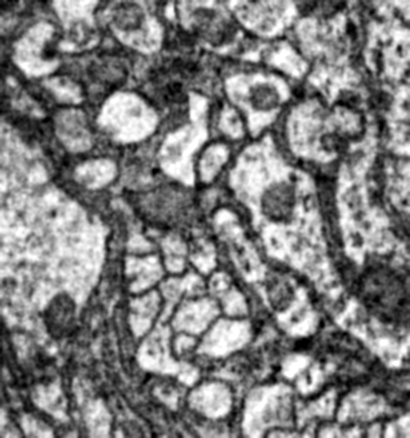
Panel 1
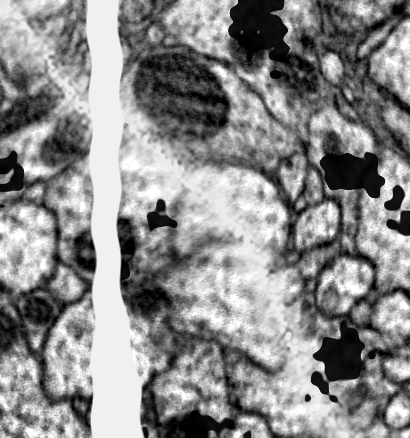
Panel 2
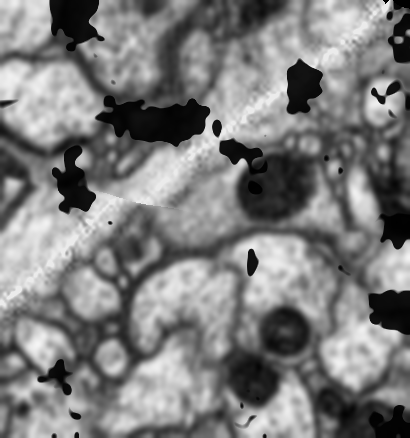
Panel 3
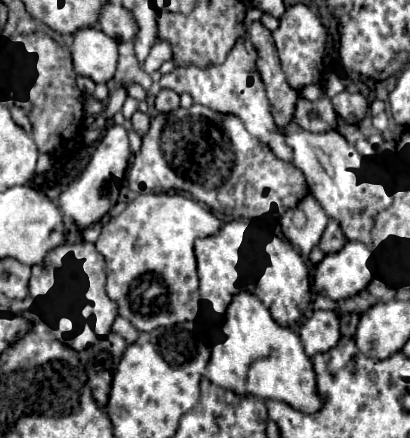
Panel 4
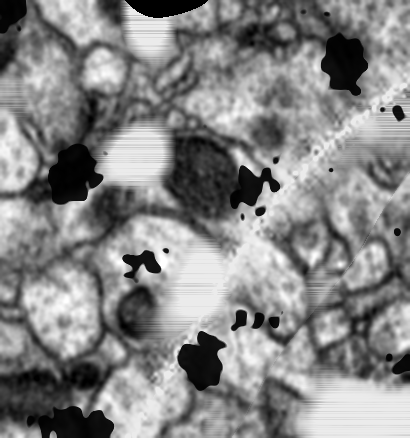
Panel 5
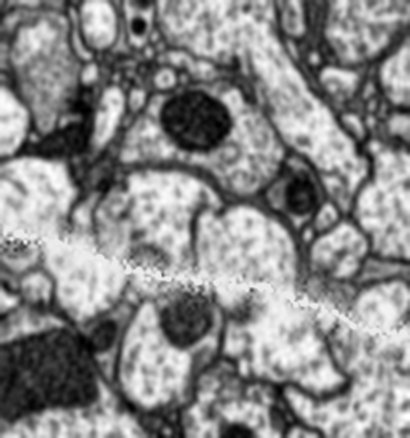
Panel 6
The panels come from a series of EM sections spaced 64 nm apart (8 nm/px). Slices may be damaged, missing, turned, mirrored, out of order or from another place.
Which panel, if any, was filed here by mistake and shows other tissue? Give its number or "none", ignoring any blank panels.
1

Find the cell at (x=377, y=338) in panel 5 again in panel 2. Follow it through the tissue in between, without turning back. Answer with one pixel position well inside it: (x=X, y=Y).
(x=350, y=279)

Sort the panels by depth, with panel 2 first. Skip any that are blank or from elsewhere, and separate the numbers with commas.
2, 5, 4, 3, 6

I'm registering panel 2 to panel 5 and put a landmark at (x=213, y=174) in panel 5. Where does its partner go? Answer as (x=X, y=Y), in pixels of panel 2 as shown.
(x=197, y=91)

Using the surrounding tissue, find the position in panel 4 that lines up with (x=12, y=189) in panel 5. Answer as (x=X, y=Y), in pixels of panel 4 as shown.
(x=11, y=182)

